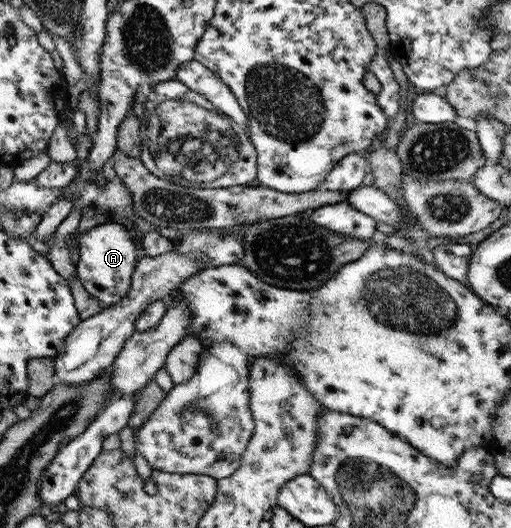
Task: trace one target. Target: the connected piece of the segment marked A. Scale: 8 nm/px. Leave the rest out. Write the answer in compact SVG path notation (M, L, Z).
M111 220L82 233L79 238L79 258L75 271L82 287L99 303L101 309L118 303L128 291L131 275L138 260L134 238L135 229L126 229Z

